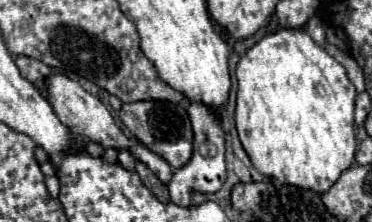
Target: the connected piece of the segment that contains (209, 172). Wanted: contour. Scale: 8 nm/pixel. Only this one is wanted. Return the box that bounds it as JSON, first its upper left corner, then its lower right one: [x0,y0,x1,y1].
[168,102,226,206]

